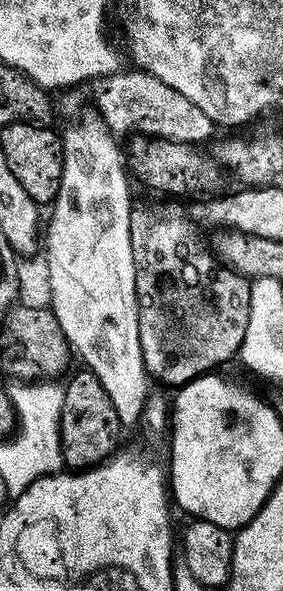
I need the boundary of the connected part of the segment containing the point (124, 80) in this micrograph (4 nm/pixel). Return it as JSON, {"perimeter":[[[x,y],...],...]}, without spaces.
{"perimeter":[[[139,68],[119,70],[93,81],[92,96],[101,116],[113,135],[132,134],[147,138],[164,138],[178,143],[202,144],[208,139],[214,124],[202,108],[195,107],[182,92],[177,92],[168,84],[162,83],[152,74]]]}

